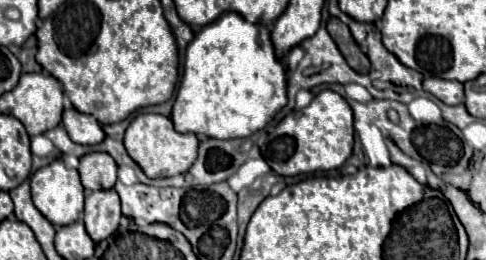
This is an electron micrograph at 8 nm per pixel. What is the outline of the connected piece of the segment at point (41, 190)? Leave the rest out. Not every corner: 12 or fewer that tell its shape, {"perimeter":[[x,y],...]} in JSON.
{"perimeter":[[55,160],[31,176],[37,210],[55,226],[79,220],[83,184]]}

